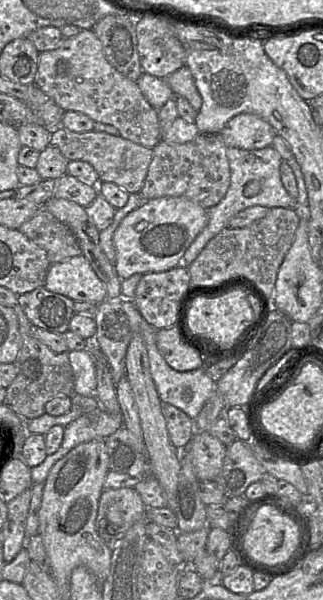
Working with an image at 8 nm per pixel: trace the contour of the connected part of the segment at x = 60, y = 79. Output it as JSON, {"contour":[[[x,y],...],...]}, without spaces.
{"contour":[[[82,29],[75,37],[64,38],[56,49],[40,52],[35,85],[63,110],[81,112],[95,122],[112,125],[122,138],[149,148],[153,148],[161,140],[158,111],[145,99],[136,82],[129,80],[109,64],[93,30]]]}

